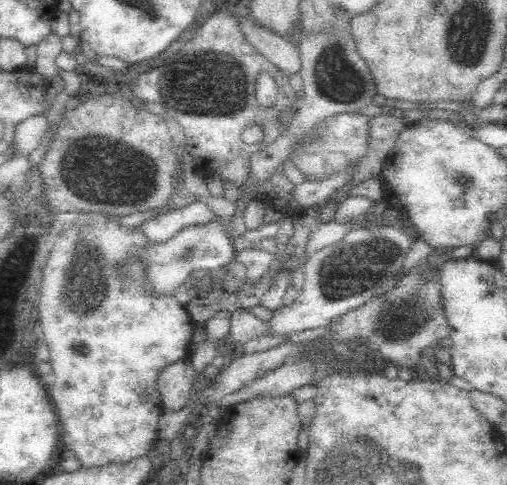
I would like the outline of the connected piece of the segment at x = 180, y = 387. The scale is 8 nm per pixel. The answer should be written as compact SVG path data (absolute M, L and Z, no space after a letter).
M189 359L181 360L165 368L159 381L159 392L164 408L173 412L181 412L189 405L194 392L193 381Z

